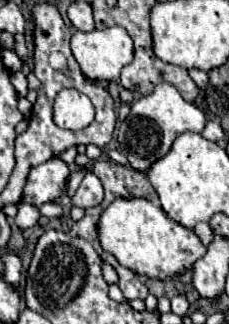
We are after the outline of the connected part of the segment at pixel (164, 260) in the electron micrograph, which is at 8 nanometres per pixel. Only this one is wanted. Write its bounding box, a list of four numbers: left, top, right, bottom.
[99,198,207,280]

